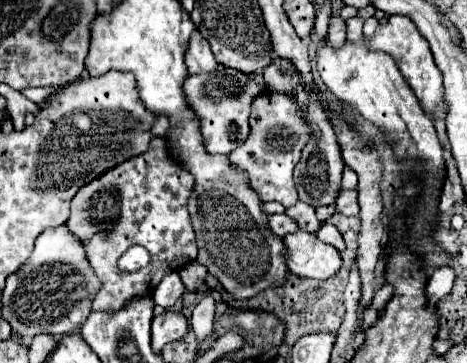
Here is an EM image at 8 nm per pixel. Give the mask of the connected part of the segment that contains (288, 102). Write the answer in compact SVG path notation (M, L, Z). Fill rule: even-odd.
M268 88L262 92L262 96L258 96L252 102L250 134L244 140L244 144L230 154L230 164L248 174L250 188L260 196L262 202L276 200L286 208L298 202L292 170L298 164L300 152L306 146L306 142L314 134L318 134L316 124L306 124L306 120L302 118L302 110L304 108L298 106L298 102L288 94L274 92Z

